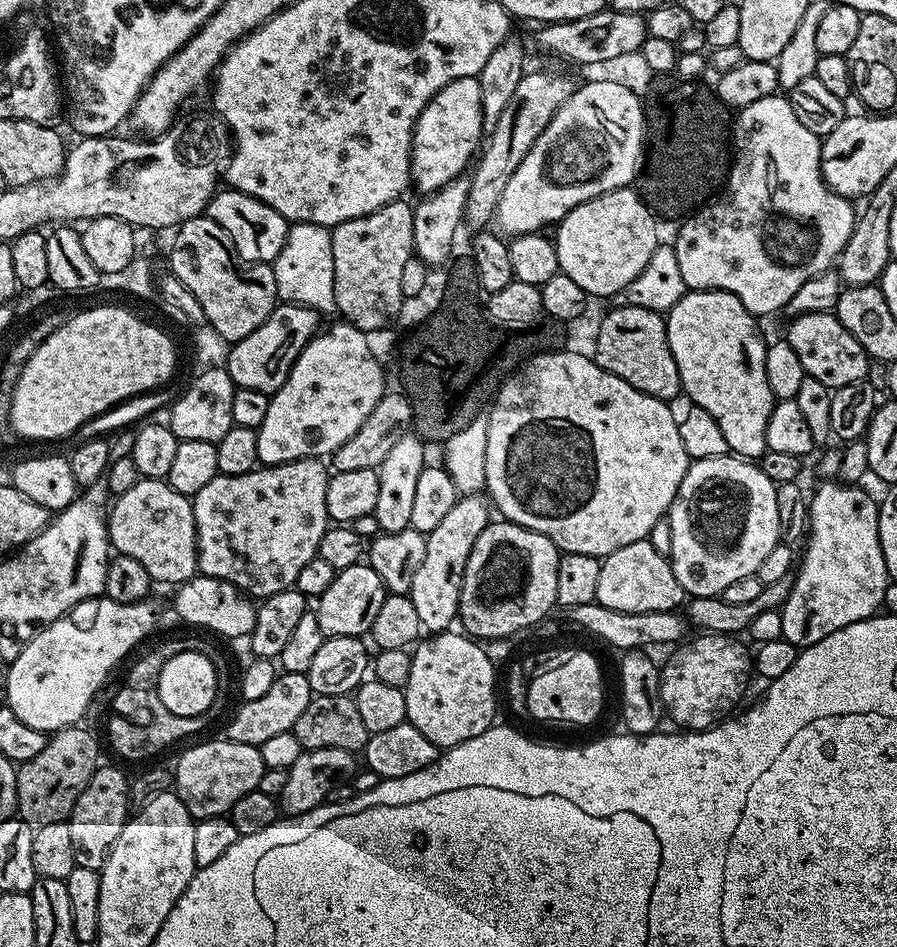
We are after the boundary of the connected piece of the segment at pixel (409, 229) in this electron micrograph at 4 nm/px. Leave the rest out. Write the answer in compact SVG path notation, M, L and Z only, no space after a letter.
M401 198L390 202L386 206L382 206L378 210L374 210L374 214L366 214L362 218L354 218L350 222L342 222L331 229L332 245L334 246L334 302L336 303L336 312L339 313L347 323L354 325L359 332L365 334L373 334L379 328L384 328L396 315L400 312L400 307L406 304L406 298L402 294L402 270L406 267L406 262L414 254L414 208L410 203L407 204L407 199Z

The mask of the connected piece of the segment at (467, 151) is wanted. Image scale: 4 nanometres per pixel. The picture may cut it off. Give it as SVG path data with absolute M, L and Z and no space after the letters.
M467 76L447 84L422 110L412 132L414 188L417 188L420 194L427 194L438 191L452 180L461 179L477 159L485 136L479 79Z

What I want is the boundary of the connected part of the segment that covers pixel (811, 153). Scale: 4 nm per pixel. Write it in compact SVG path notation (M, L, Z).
M777 94L770 98L762 98L759 102L754 102L750 106L739 109L735 113L734 123L730 128L730 144L734 149L734 155L730 160L728 169L728 179L723 185L722 193L724 197L720 200L720 208L708 208L712 206L701 206L687 217L679 225L680 229L676 232L674 247L678 258L678 271L682 274L682 282L685 289L694 292L729 292L746 306L746 310L757 318L768 316L771 312L779 313L794 298L797 292L806 282L810 282L814 277L829 271L837 263L840 251L846 246L850 238L852 228L856 224L858 215L857 209L852 209L853 201L847 196L840 196L834 190L828 188L828 183L822 178L822 166L820 165L820 145L821 137L810 134L802 122L798 122L798 114L794 114L794 106L788 100L787 95Z

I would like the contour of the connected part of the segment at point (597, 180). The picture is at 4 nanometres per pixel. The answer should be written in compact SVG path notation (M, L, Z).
M592 80L581 88L579 85L570 98L558 106L546 130L538 134L538 142L530 146L530 154L522 158L518 170L514 170L510 182L506 182L494 217L495 223L500 223L499 231L512 238L539 233L547 224L559 224L574 206L582 206L582 202L590 202L590 198L598 198L610 190L629 187L639 173L643 150L644 105L641 97L636 97L616 80Z

